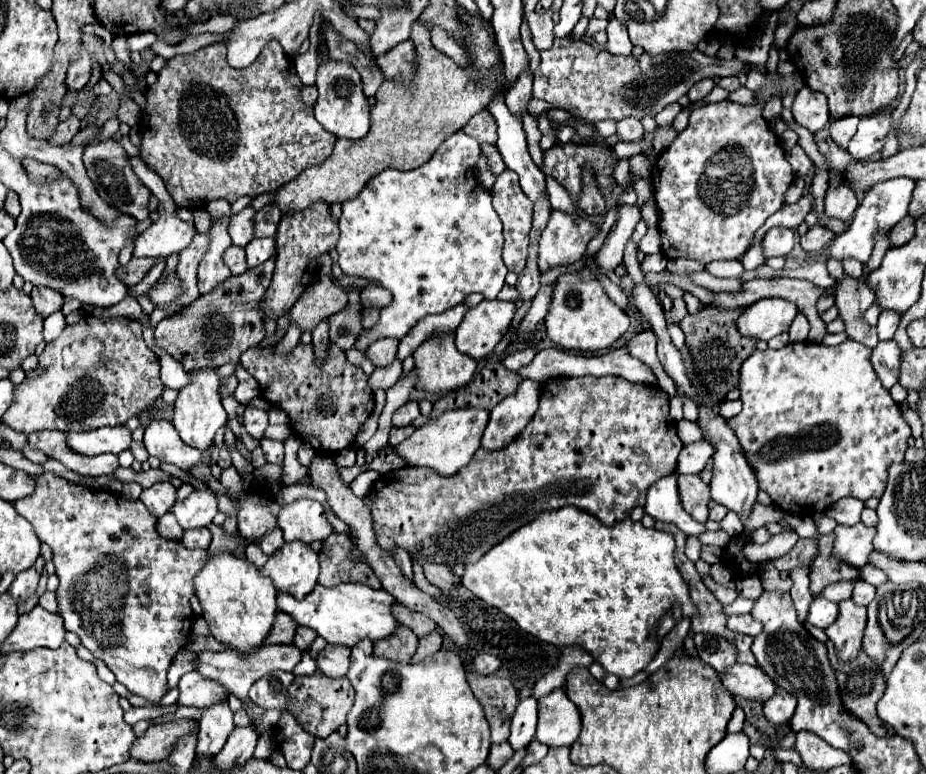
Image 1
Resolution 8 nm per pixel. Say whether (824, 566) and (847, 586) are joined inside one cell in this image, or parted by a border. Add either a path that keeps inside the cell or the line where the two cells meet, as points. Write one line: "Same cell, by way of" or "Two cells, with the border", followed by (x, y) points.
Two cells, with the border (818, 595), (821, 591), (823, 591), (823, 589), (825, 589), (825, 587), (828, 587), (833, 583), (853, 580)

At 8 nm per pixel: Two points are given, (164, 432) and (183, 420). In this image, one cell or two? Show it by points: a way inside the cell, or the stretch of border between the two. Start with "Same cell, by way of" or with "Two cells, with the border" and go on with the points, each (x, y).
Two cells, with the border (170, 418), (175, 429), (178, 431), (181, 441), (185, 445), (205, 452)

